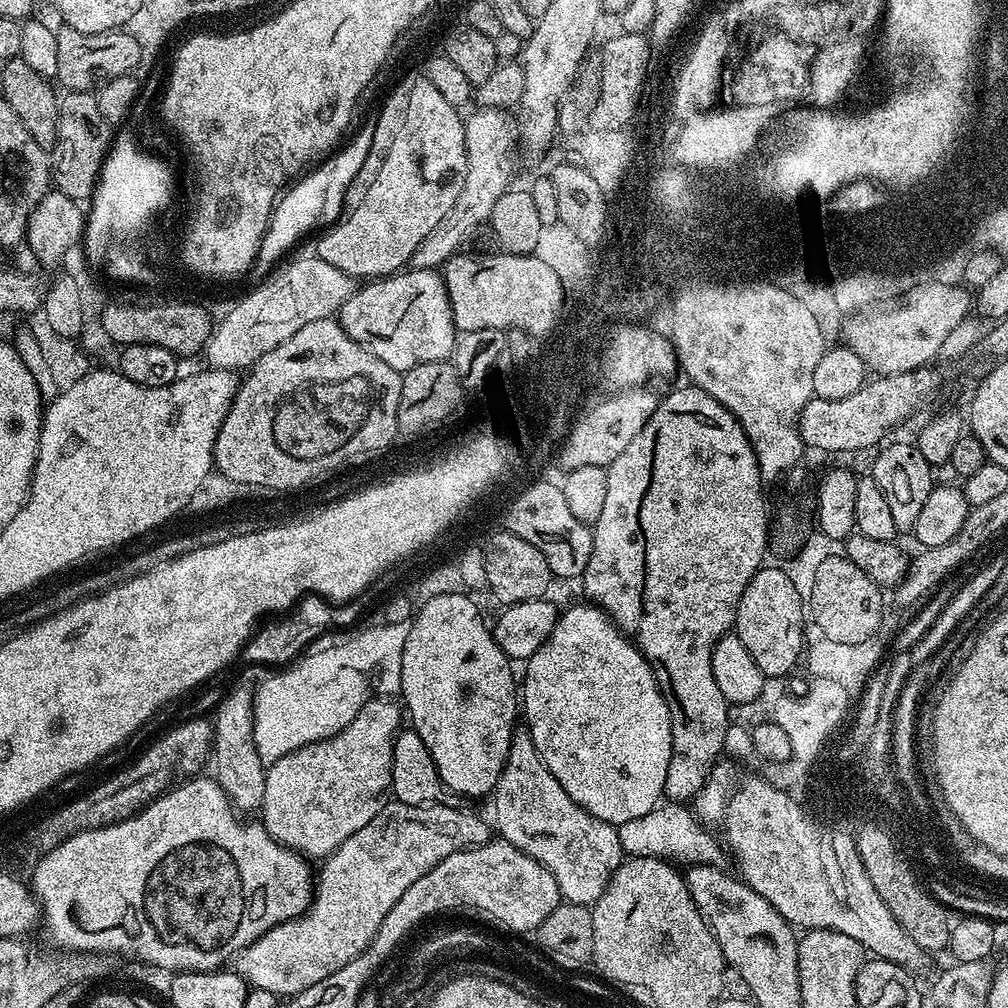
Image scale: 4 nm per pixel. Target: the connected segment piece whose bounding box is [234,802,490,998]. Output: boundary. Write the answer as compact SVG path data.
M437 802L429 803L427 806L423 804L391 803L385 803L379 814L370 823L362 826L362 830L350 834L350 838L346 838L346 842L339 844L332 851L332 855L321 863L324 865L318 868L318 879L314 884L314 903L307 912L302 913L295 920L287 920L270 930L266 930L266 934L262 934L250 946L246 946L241 952L236 953L234 971L249 986L261 988L281 998L291 998L297 996L302 990L314 986L314 982L322 982L322 978L330 978L330 974L334 974L334 970L342 970L342 966L346 966L346 962L358 958L358 954L362 954L362 950L366 950L366 946L374 938L374 934L378 934L378 926L382 926L382 920L386 918L386 914L390 914L394 902L398 902L398 898L402 898L402 894L406 894L406 890L410 890L410 886L414 886L414 882L418 882L418 878L422 878L422 874L430 874L430 870L434 870L434 866L438 866L438 862L450 858L450 854L461 852L464 848L471 848L478 844L487 844L490 839L490 833L488 833L488 828L490 832L489 821L487 824L486 821L479 820L474 813L467 812L464 808L447 808L444 804L436 804Z

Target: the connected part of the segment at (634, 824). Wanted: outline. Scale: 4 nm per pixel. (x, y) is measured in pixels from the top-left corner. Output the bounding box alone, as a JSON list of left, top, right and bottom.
[616,802,721,865]

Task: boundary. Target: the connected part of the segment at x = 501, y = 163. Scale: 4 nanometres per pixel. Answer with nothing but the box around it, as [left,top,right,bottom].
[407,108,518,270]

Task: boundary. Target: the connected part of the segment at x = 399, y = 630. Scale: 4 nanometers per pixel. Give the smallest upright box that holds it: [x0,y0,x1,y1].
[253,622,410,765]

